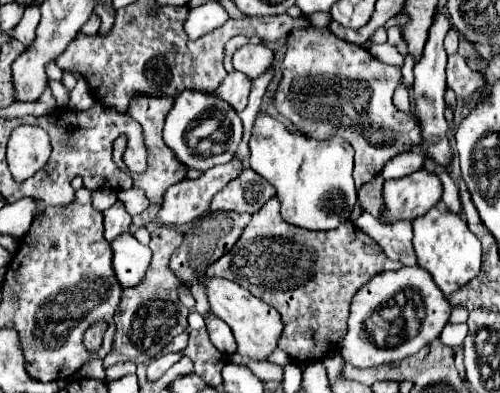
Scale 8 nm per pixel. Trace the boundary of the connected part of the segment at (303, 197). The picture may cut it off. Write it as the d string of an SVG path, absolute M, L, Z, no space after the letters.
M260 111L250 135L250 167L276 187L282 203L282 219L302 229L336 229L344 223L356 203L352 181L354 149L342 137L314 141L304 135L292 135L284 123Z

